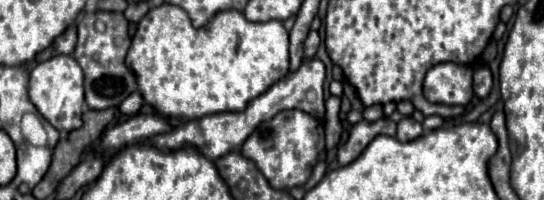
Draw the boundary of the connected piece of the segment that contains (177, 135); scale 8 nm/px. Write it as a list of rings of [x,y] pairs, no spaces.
[[[318,58],[306,60],[306,62],[302,62],[302,66],[294,74],[284,76],[282,80],[272,84],[264,94],[250,100],[242,112],[222,112],[222,114],[212,114],[212,116],[204,116],[204,118],[194,118],[194,120],[188,120],[188,122],[176,126],[172,132],[168,132],[168,136],[154,136],[154,138],[142,140],[142,142],[154,144],[162,150],[178,150],[182,146],[194,146],[206,158],[218,160],[220,156],[242,146],[242,142],[254,132],[254,128],[260,122],[270,120],[272,116],[276,116],[282,110],[298,108],[298,110],[308,112],[316,120],[324,120],[324,112],[326,112],[324,110],[324,96],[322,96],[322,84],[324,84],[324,76],[326,76],[324,70],[326,68]]]

